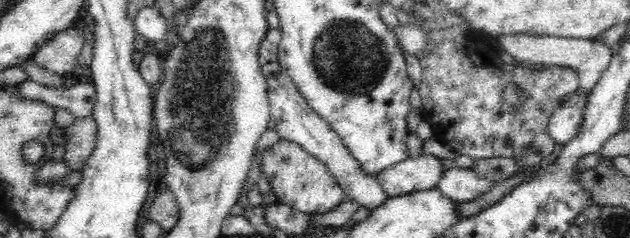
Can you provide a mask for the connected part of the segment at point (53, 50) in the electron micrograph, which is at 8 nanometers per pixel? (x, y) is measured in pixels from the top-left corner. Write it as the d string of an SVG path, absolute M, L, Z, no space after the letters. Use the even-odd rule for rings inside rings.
M73 25L54 35L42 45L32 56L32 64L40 70L52 74L64 75L70 73L77 65L78 57L84 43L84 29Z

